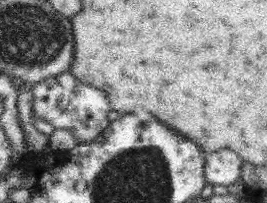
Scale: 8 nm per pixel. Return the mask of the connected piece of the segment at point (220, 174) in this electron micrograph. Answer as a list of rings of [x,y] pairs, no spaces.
[[[217,150],[204,154],[203,176],[209,185],[227,187],[233,184],[241,174],[243,160],[231,150]]]

